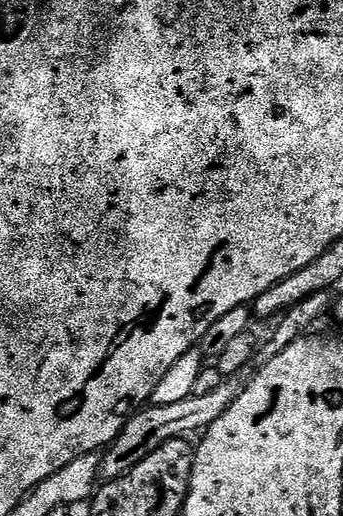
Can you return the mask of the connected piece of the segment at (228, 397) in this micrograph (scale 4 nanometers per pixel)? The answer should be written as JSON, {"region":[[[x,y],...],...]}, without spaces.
{"region":[[[224,379],[221,380],[218,388],[210,391],[210,395],[190,396],[182,399],[182,403],[152,405],[133,413],[126,427],[103,454],[100,477],[105,482],[117,481],[119,477],[125,477],[131,469],[138,467],[138,463],[150,459],[150,455],[154,455],[154,451],[158,451],[166,443],[191,438],[191,433],[203,434],[236,400],[242,389],[241,382],[238,382],[239,380],[236,379]]]}

